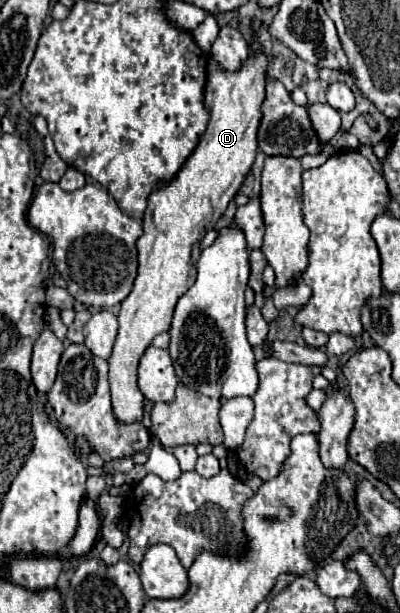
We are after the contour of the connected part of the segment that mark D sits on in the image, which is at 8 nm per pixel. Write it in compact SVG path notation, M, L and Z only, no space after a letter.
M259 42L249 46L249 56L235 72L223 70L219 62L209 56L205 104L211 118L207 130L177 178L149 196L143 216L143 236L137 240L139 274L131 294L121 302L119 334L109 358L109 384L117 420L133 422L143 418L143 394L137 386L139 358L157 334L169 330L177 300L197 278L199 242L215 228L255 162L269 64L271 58L263 52Z

